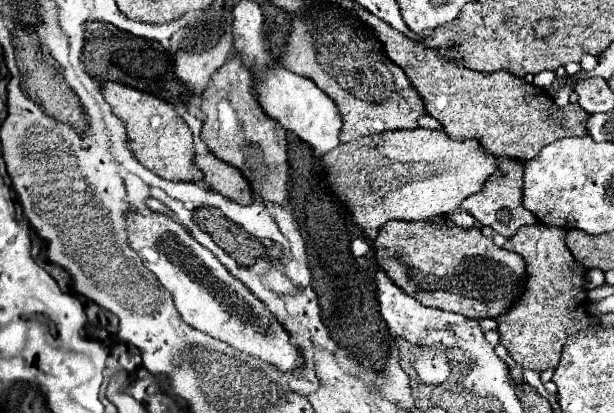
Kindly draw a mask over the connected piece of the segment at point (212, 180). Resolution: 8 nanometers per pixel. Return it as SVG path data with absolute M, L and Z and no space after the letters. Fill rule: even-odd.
M210 152L204 156L194 156L194 166L202 170L202 182L212 190L222 194L224 198L248 206L252 202L250 186L242 180L242 174L236 168L230 168L226 162L216 160Z

